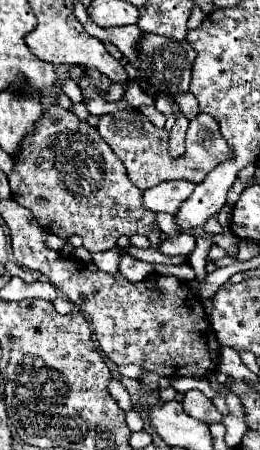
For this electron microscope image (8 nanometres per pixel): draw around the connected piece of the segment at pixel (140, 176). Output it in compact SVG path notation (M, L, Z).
M123 109L119 113L101 115L97 131L105 139L105 143L115 151L115 155L123 161L129 179L133 185L141 187L141 191L155 187L157 183L169 181L169 179L189 179L193 183L201 183L203 177L223 159L229 157L229 147L219 133L219 125L211 115L199 113L189 121L185 145L187 151L181 157L169 155L169 131L163 127L155 127L139 109Z

